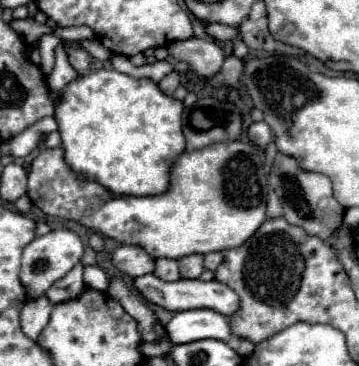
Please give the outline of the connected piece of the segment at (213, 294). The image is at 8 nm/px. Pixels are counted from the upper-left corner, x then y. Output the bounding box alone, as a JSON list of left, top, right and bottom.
[134,275,240,317]

